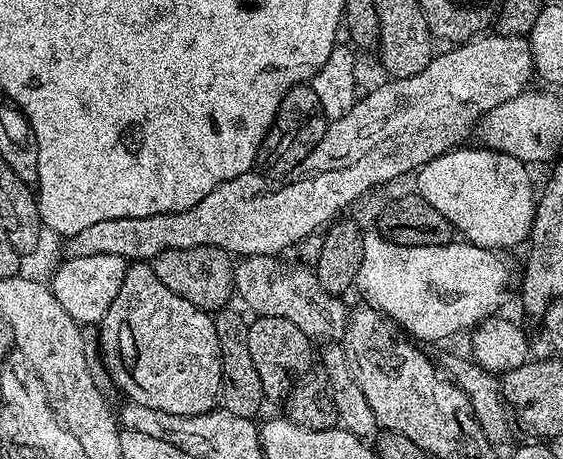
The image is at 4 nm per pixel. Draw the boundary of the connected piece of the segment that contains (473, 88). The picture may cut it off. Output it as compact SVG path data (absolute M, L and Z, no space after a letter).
M486 33L481 37L475 37L467 42L459 43L451 46L450 51L446 51L443 55L435 54L431 58L430 63L420 69L418 75L413 75L407 79L391 78L390 83L386 83L383 87L378 87L375 91L370 91L361 96L352 105L352 109L348 109L348 113L344 113L344 117L333 120L326 128L326 136L320 141L320 145L316 145L316 149L310 154L307 162L303 163L297 172L295 183L286 183L283 187L273 187L271 180L262 173L251 173L249 175L241 175L240 177L232 177L232 181L224 181L216 189L212 189L212 193L208 193L208 197L204 197L204 201L200 201L192 209L181 211L180 213L164 213L163 215L153 215L152 217L116 217L116 221L96 221L96 225L88 225L88 229L84 229L79 235L69 236L71 256L76 255L119 255L127 261L153 261L160 253L164 253L168 249L192 249L193 247L219 247L225 251L229 251L235 257L245 257L248 255L273 255L281 256L281 251L289 249L293 243L298 243L301 239L309 237L313 231L321 232L331 221L337 220L343 214L342 211L349 203L354 203L361 197L365 191L373 189L377 183L386 183L389 179L398 179L401 175L417 172L419 167L423 167L428 161L432 161L436 157L446 155L448 152L455 150L472 132L477 128L478 124L492 109L496 109L496 105L504 105L504 101L515 99L521 95L523 91L531 86L530 78L536 75L536 60L534 51L530 48L529 38L520 35L499 35L497 33Z

